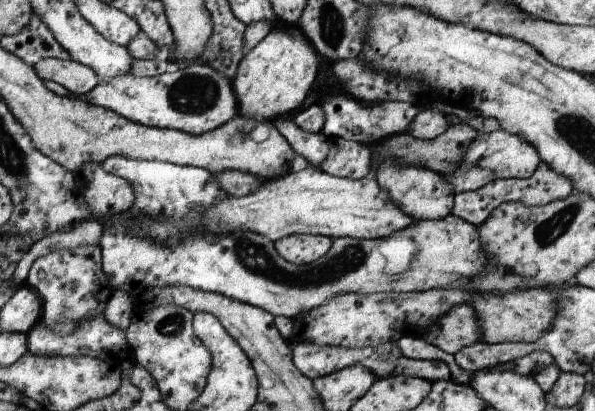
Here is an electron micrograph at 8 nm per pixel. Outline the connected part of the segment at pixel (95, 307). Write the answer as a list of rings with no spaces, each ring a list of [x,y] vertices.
[[[80,245],[39,256],[32,261],[24,285],[31,287],[41,303],[39,324],[48,327],[56,336],[71,335],[81,320],[102,313],[104,302],[112,288],[106,282],[101,266],[101,247]]]

